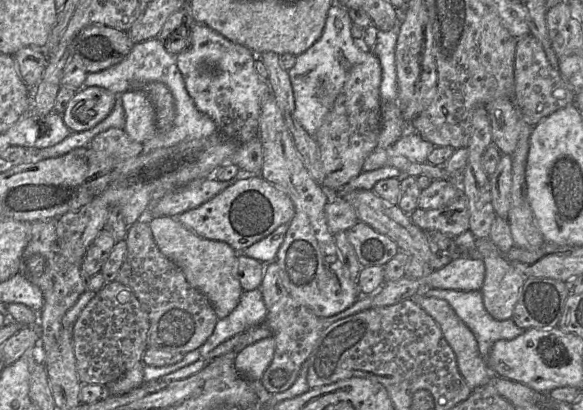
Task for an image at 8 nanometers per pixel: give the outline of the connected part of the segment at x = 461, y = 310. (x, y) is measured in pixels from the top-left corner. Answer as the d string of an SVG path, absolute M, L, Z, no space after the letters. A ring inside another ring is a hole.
M428 289L423 295L446 300L460 319L473 332L480 354L486 360L493 344L499 340L512 340L525 330L512 319L496 320L486 310L480 290Z

